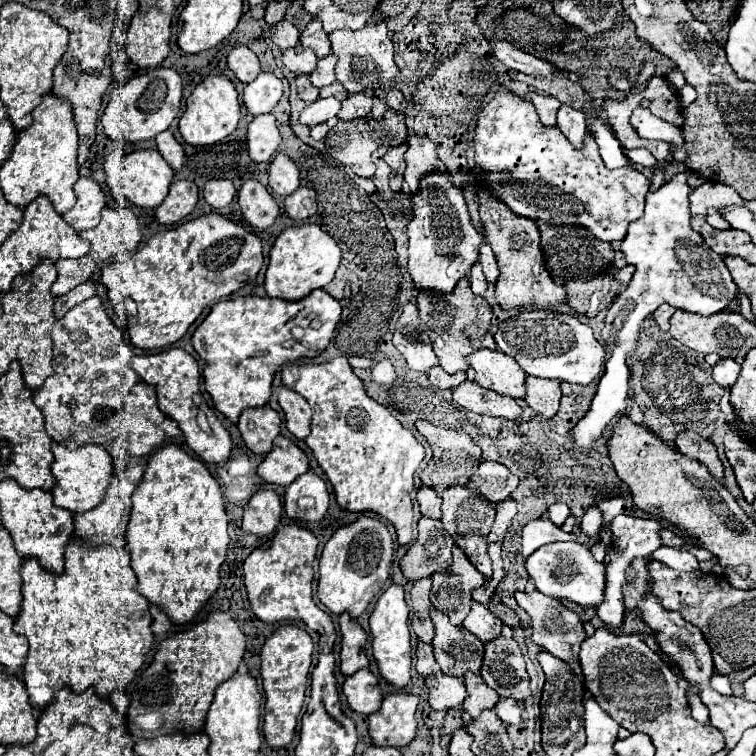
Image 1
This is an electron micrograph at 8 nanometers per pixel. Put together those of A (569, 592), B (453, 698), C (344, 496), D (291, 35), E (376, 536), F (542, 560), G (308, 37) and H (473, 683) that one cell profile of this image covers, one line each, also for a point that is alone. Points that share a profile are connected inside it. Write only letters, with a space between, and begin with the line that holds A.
A F
B
C
D
E
G
H

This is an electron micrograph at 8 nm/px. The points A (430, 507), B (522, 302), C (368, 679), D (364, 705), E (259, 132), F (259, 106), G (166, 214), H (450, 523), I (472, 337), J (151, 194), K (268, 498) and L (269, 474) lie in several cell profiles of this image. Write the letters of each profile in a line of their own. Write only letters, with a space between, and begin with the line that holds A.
A
B
C D
E
F
G
H
I
J
K
L

